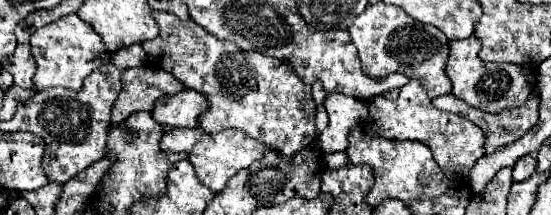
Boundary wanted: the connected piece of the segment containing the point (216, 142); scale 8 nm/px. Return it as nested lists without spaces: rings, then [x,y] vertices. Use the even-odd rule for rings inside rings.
[[[171,128],[161,136],[161,150],[163,152],[187,152],[189,162],[193,164],[199,180],[213,192],[219,192],[225,188],[231,176],[235,176],[239,170],[259,160],[267,148],[263,144],[257,144],[257,140],[245,136],[245,132],[237,132],[237,130],[225,130],[225,132],[219,132],[217,136],[207,136],[205,132],[197,128],[193,130]]]

